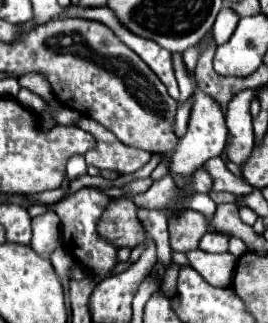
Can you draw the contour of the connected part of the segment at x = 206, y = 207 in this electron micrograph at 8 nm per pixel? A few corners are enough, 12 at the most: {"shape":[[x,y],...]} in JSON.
{"shape":[[201,193],[189,199],[191,209],[205,215],[207,231],[213,231],[211,219],[217,205]]}

